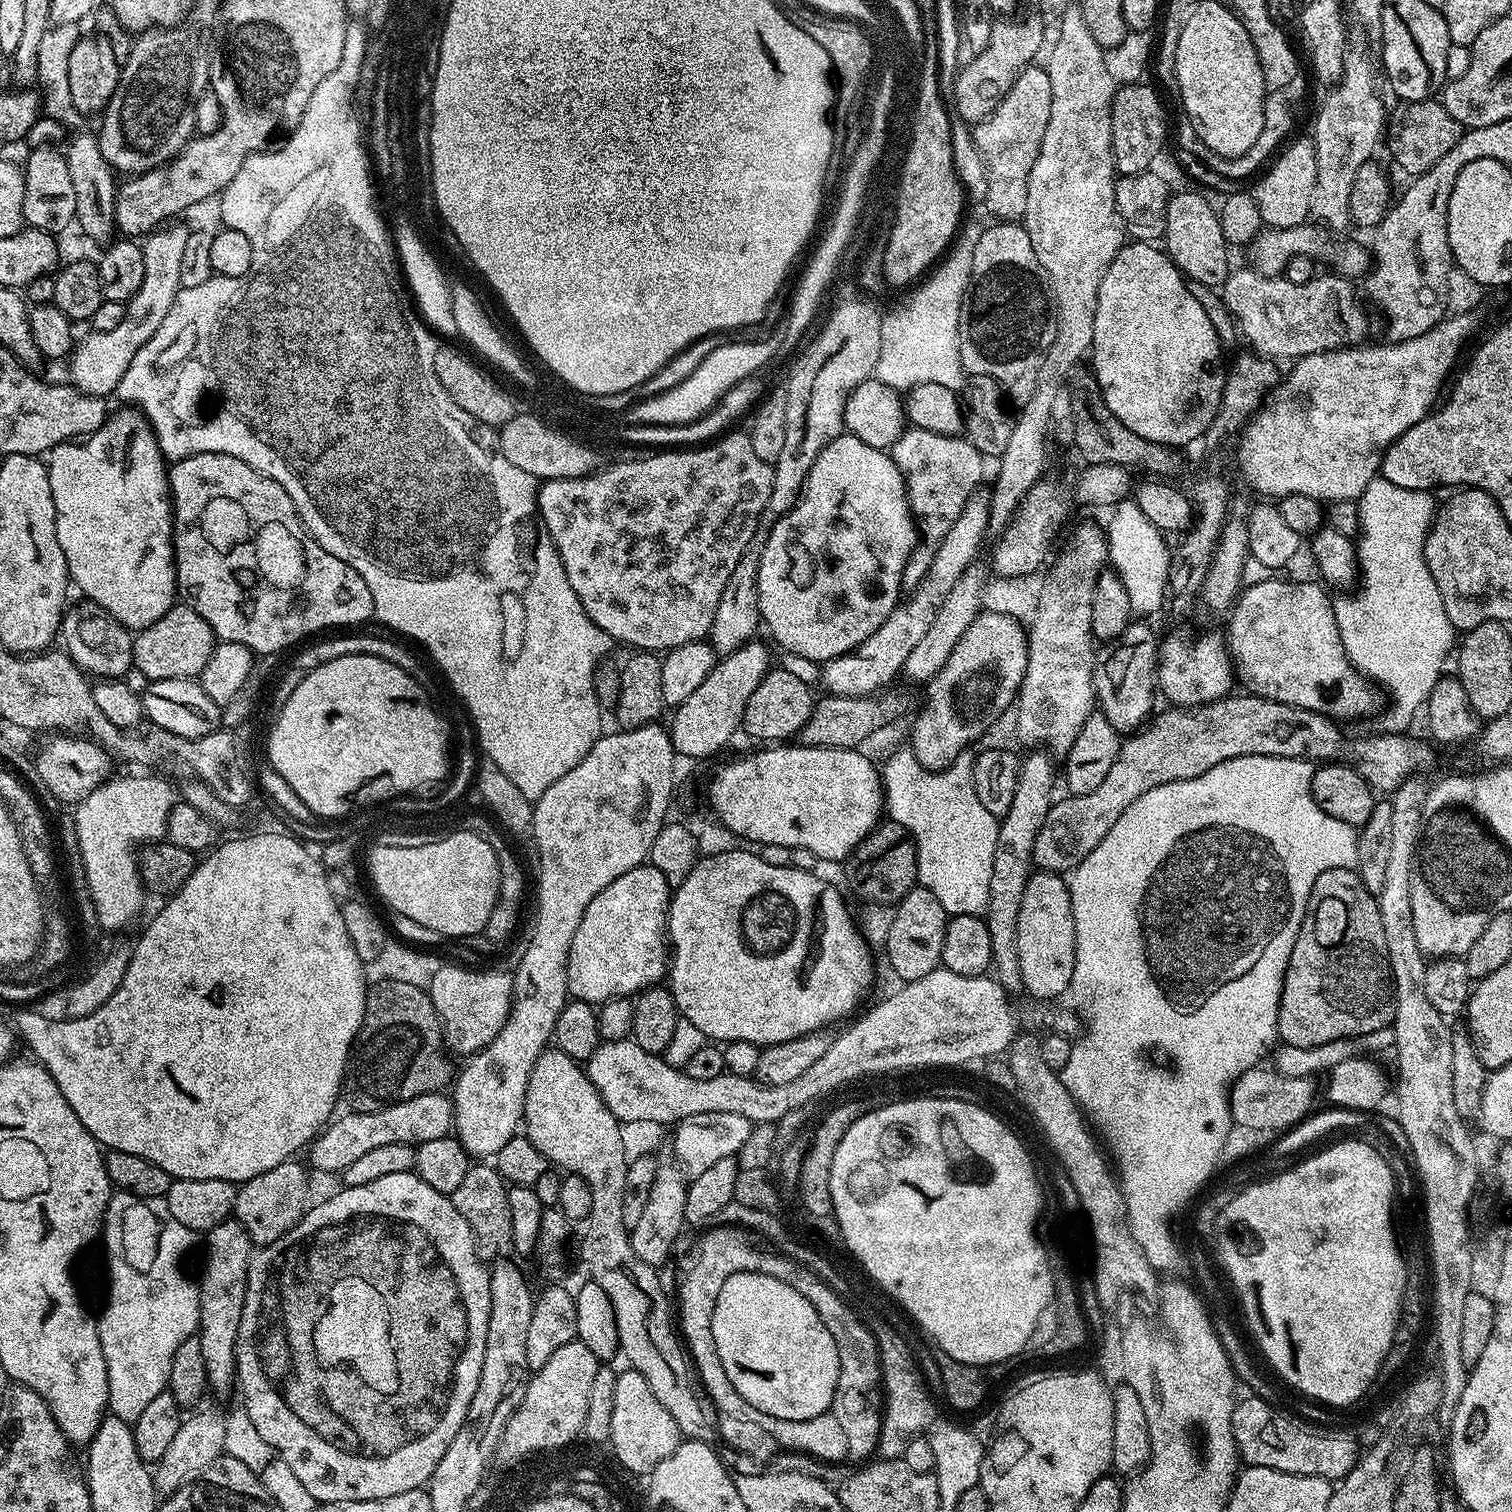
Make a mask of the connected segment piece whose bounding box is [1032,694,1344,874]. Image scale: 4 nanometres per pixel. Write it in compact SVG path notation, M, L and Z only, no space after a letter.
M1229 694L1221 700L1215 700L1209 704L1202 704L1198 708L1169 707L1169 712L1153 715L1150 723L1143 730L1129 735L1121 743L1120 756L1110 766L1110 774L1102 778L1102 782L1090 794L1074 796L1065 795L1065 800L1057 799L1052 809L1046 814L1046 823L1042 830L1038 830L1038 838L1034 842L1032 850L1032 863L1037 869L1046 872L1071 873L1077 868L1110 834L1110 826L1122 818L1122 810L1130 806L1142 794L1154 790L1154 786L1166 786L1170 782L1182 782L1190 778L1198 778L1206 774L1206 770L1214 770L1222 762L1239 756L1281 756L1282 758L1298 758L1299 760L1311 760L1313 762L1332 762L1344 752L1344 736L1340 733L1340 727L1333 719L1322 712L1311 712L1298 706L1290 706L1282 702L1267 700L1261 696L1251 694Z

